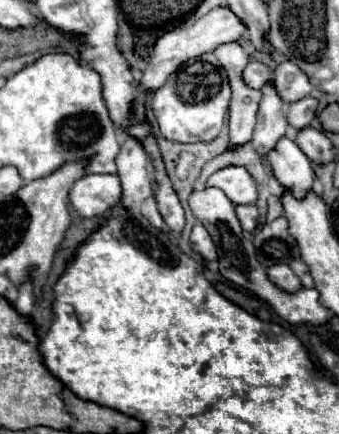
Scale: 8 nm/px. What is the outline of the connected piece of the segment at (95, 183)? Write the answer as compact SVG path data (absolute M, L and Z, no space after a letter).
M85 175L69 191L73 209L85 217L101 217L121 203L121 185L117 175Z

